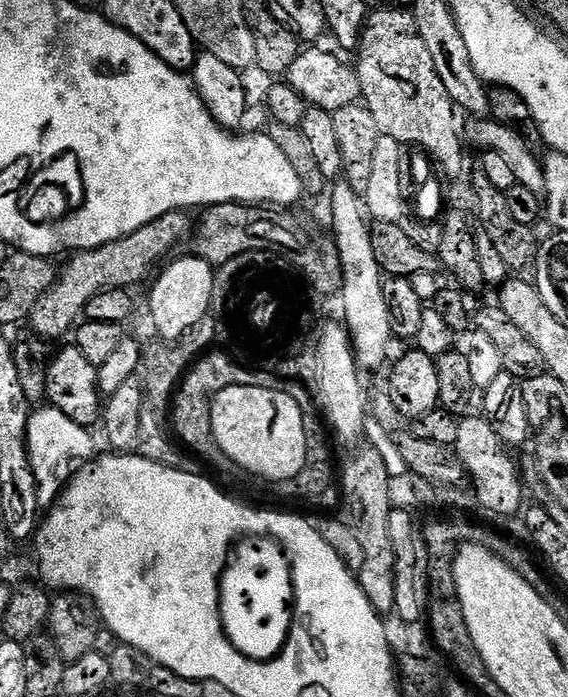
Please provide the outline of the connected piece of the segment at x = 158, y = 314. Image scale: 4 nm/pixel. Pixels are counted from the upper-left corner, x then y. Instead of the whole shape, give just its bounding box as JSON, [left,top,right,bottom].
[148,254,216,340]

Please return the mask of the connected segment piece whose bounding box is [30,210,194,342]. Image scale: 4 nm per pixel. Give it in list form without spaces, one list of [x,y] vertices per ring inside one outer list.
[[[181,210],[178,212],[167,212],[162,214],[162,218],[154,218],[154,222],[146,222],[146,226],[142,226],[138,230],[134,230],[134,234],[126,234],[126,238],[118,238],[109,244],[103,244],[97,248],[89,248],[80,250],[75,253],[76,256],[68,264],[65,272],[59,273],[55,284],[51,284],[42,295],[32,305],[32,314],[30,317],[31,331],[35,335],[49,341],[55,342],[59,336],[64,336],[75,329],[78,321],[83,317],[86,302],[90,302],[90,298],[94,298],[94,294],[102,294],[106,290],[114,290],[115,288],[135,289],[135,284],[140,284],[144,279],[147,281],[153,275],[152,267],[163,258],[167,252],[172,252],[180,243],[189,239],[190,233],[193,231],[194,224],[190,219],[189,213]]]

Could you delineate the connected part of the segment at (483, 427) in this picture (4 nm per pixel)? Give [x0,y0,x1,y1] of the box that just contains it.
[454,415,525,516]

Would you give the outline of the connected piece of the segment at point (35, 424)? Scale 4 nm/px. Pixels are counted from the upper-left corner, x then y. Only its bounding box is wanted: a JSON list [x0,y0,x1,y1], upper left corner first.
[28,406,93,510]

